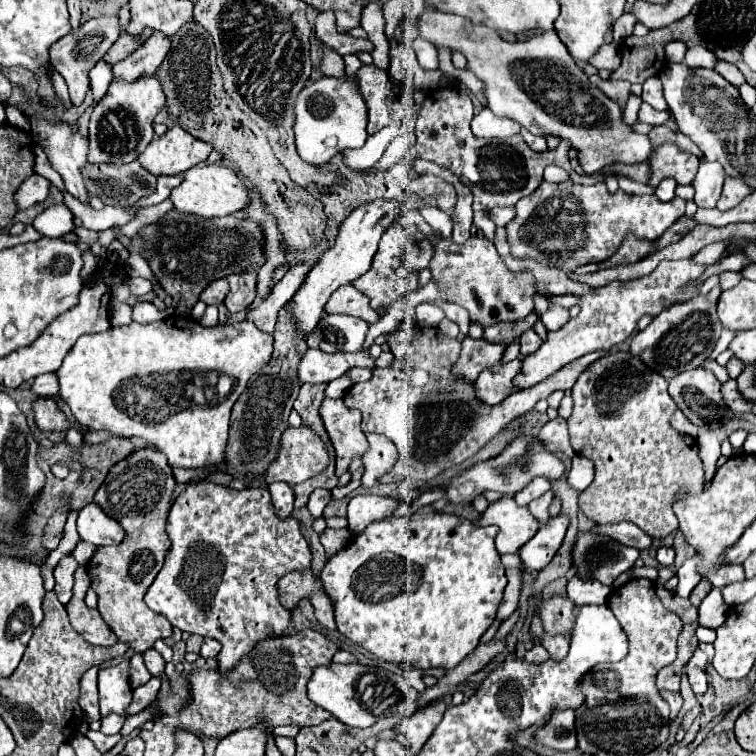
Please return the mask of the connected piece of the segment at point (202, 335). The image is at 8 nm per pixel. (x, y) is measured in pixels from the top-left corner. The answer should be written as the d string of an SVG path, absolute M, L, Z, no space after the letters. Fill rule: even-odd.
M175 318L153 324L131 322L99 334L81 336L75 342L57 370L61 384L59 396L69 404L79 424L91 430L111 432L113 436L145 438L167 456L169 466L203 468L221 462L229 436L229 410L245 390L247 380L269 362L271 352L273 336L261 332L251 320L215 328L203 328L193 318L183 318L183 328L175 324ZM225 378L233 380L233 388L219 394L221 380Z

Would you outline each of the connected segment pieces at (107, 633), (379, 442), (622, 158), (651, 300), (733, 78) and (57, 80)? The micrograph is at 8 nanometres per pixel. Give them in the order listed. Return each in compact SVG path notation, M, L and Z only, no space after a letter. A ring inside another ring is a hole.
M79 565L74 574L73 596L69 604L65 606L71 626L87 638L91 644L99 646L113 646L117 642L117 636L109 630L105 620L101 618L99 610L91 610L84 601L87 590L91 586L91 581L87 575L86 567Z
M365 434L365 436L369 442L369 448L361 456L363 466L365 466L361 482L365 488L371 488L377 484L379 476L387 474L393 468L397 460L397 448L385 436L379 436L379 434Z
M425 10L419 28L421 38L431 44L441 44L465 54L469 70L485 84L489 110L519 122L535 136L551 134L567 140L569 146L577 150L585 174L603 172L615 162L639 164L651 156L653 146L649 136L637 134L633 126L625 124L621 106L587 80L585 72L575 64L553 30L523 42L505 42L487 26L473 26L463 16L443 14L439 10Z
M497 226L494 244L506 266L514 274L529 269L531 274L535 276L541 290L549 288L553 294L577 294L577 296L581 296L579 320L569 320L569 324L565 324L561 330L549 332L549 336L541 344L541 348L535 354L531 354L523 360L519 376L513 378L513 386L517 390L525 390L525 388L535 386L537 382L543 382L545 378L549 378L551 374L561 370L565 364L569 364L569 362L573 362L573 360L577 360L577 358L581 358L589 352L611 350L615 344L621 344L623 340L627 340L633 334L633 330L637 328L637 322L643 314L655 314L657 316L659 312L669 308L671 302L693 298L697 294L697 288L687 292L687 294L679 294L679 290L683 286L689 286L689 282L697 280L705 270L705 266L695 264L691 258L689 260L679 260L679 262L661 262L657 266L657 270L649 276L629 280L629 282L611 282L603 288L589 288L585 284L577 284L577 282L569 280L565 272L555 270L549 264L543 264L543 262L531 259L519 260L513 257L510 245L506 240L506 230L503 226Z
M719 60L719 62L715 64L715 70L717 70L725 80L729 80L733 86L737 86L737 88L745 82L745 78L743 78L741 70L739 70L737 66L733 66L733 64L729 64L729 62L725 62L725 60Z
M54 68L51 71L51 79L54 82L53 86L56 90L56 95L63 101L63 108L69 108L71 106L70 97L68 93L68 87L63 77L58 74Z

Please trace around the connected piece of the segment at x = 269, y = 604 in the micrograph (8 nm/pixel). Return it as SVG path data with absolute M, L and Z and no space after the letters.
M209 482L185 484L173 500L165 530L171 538L171 550L155 582L149 586L145 602L181 632L201 634L221 642L219 670L235 666L241 654L253 650L253 642L285 634L291 624L291 614L283 606L277 606L277 578L285 570L305 570L305 566L311 566L311 550L295 518L279 520L273 514L267 488L231 490Z

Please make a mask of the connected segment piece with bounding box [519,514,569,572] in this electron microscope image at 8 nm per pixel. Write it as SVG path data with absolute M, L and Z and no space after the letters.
M565 514L553 516L553 518L549 518L549 520L539 528L539 532L519 550L521 562L523 562L523 566L525 566L529 572L537 572L537 570L545 568L545 566L553 560L553 556L557 554L557 550L559 550L563 538L565 538L567 526L569 526L569 516L565 516Z

